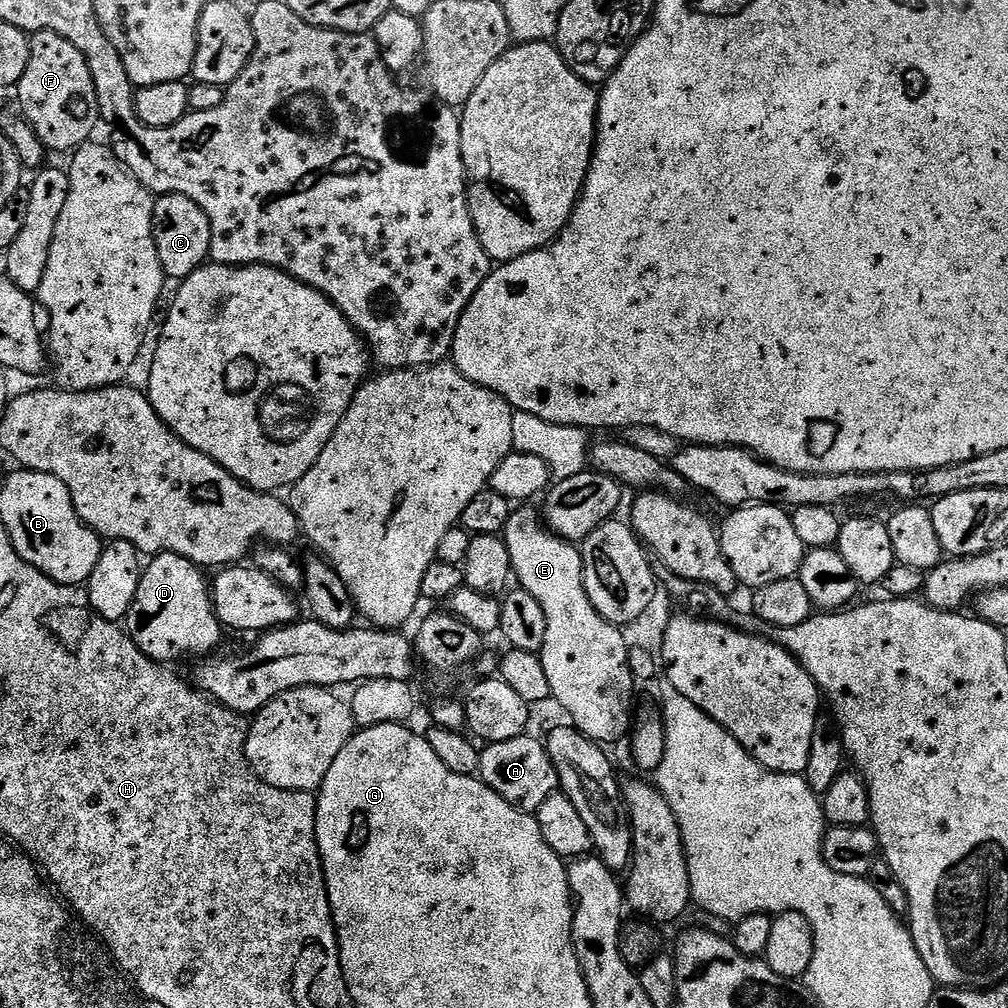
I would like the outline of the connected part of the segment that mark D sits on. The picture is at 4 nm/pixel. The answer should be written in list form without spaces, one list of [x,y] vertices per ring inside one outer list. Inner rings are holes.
[[[161,552],[153,555],[147,561],[146,567],[140,573],[138,594],[134,594],[134,602],[130,606],[126,617],[126,631],[128,636],[152,660],[172,662],[180,660],[183,656],[196,656],[204,658],[215,653],[220,644],[220,639],[226,635],[220,620],[216,617],[216,608],[212,604],[212,590],[209,577],[202,571],[199,564],[182,558],[173,552]]]

